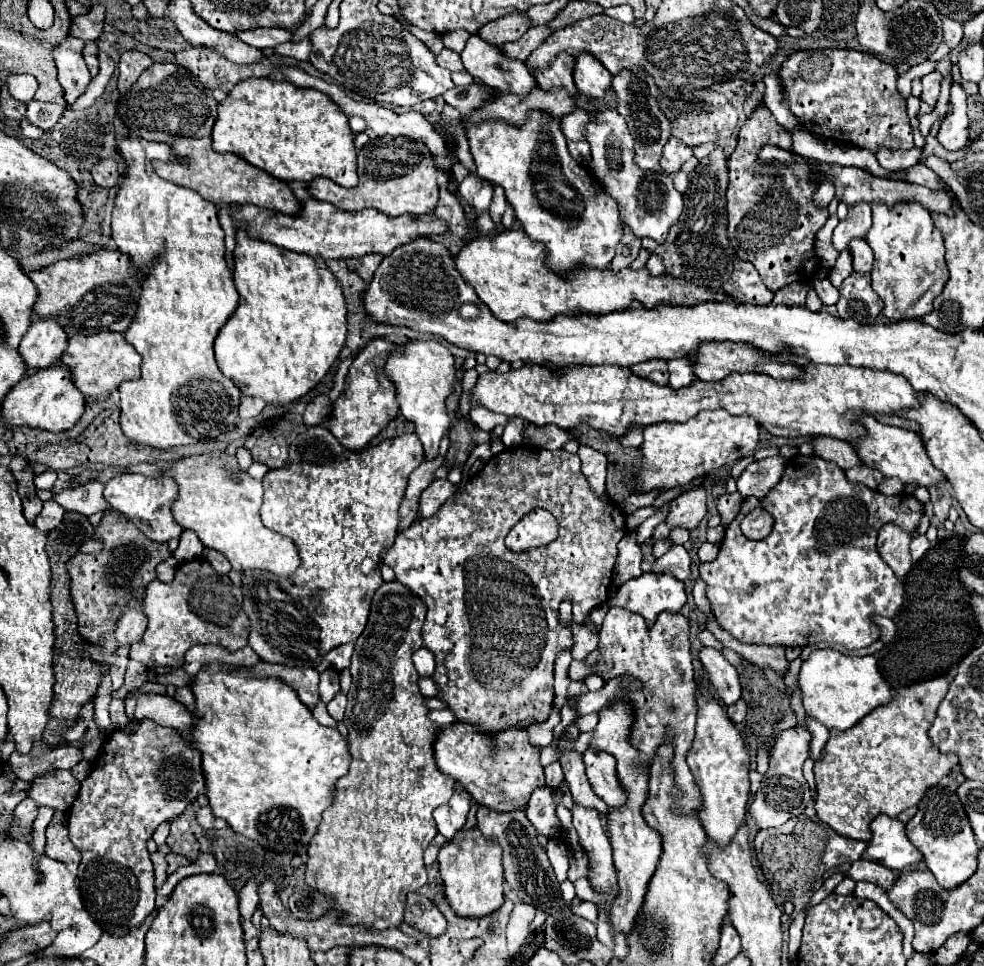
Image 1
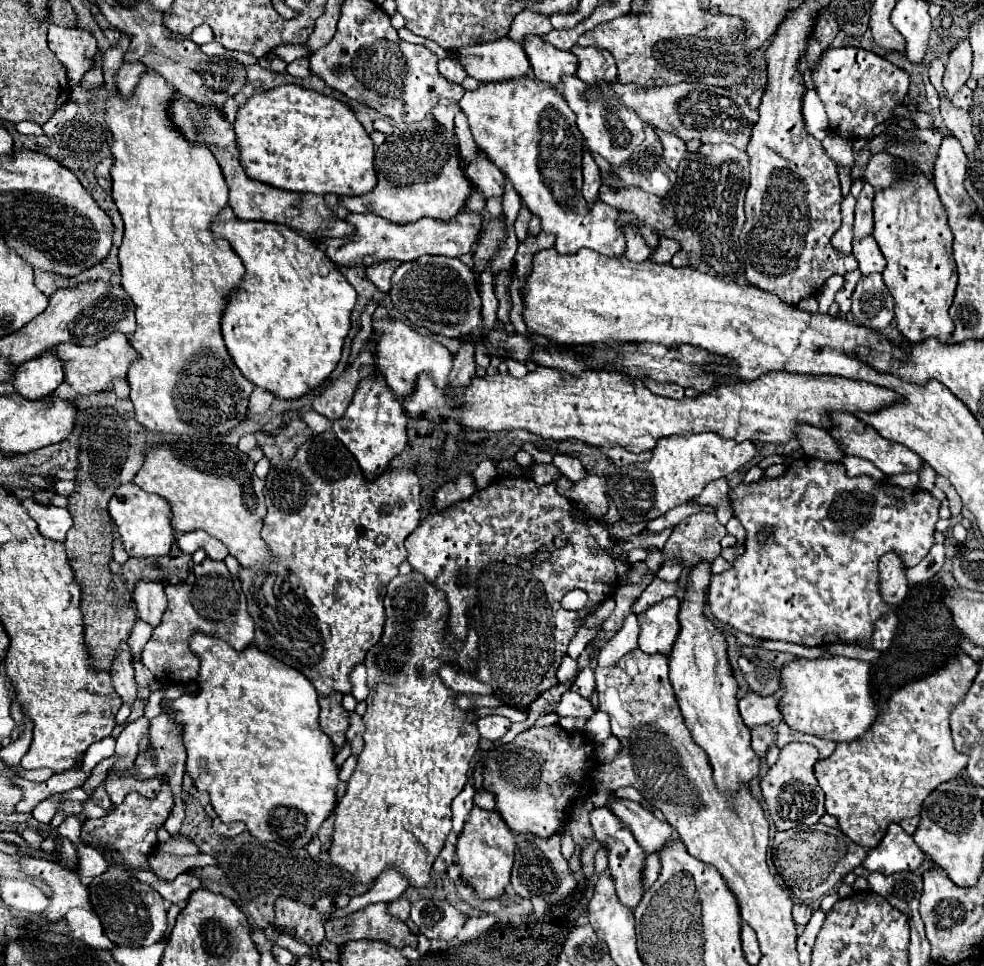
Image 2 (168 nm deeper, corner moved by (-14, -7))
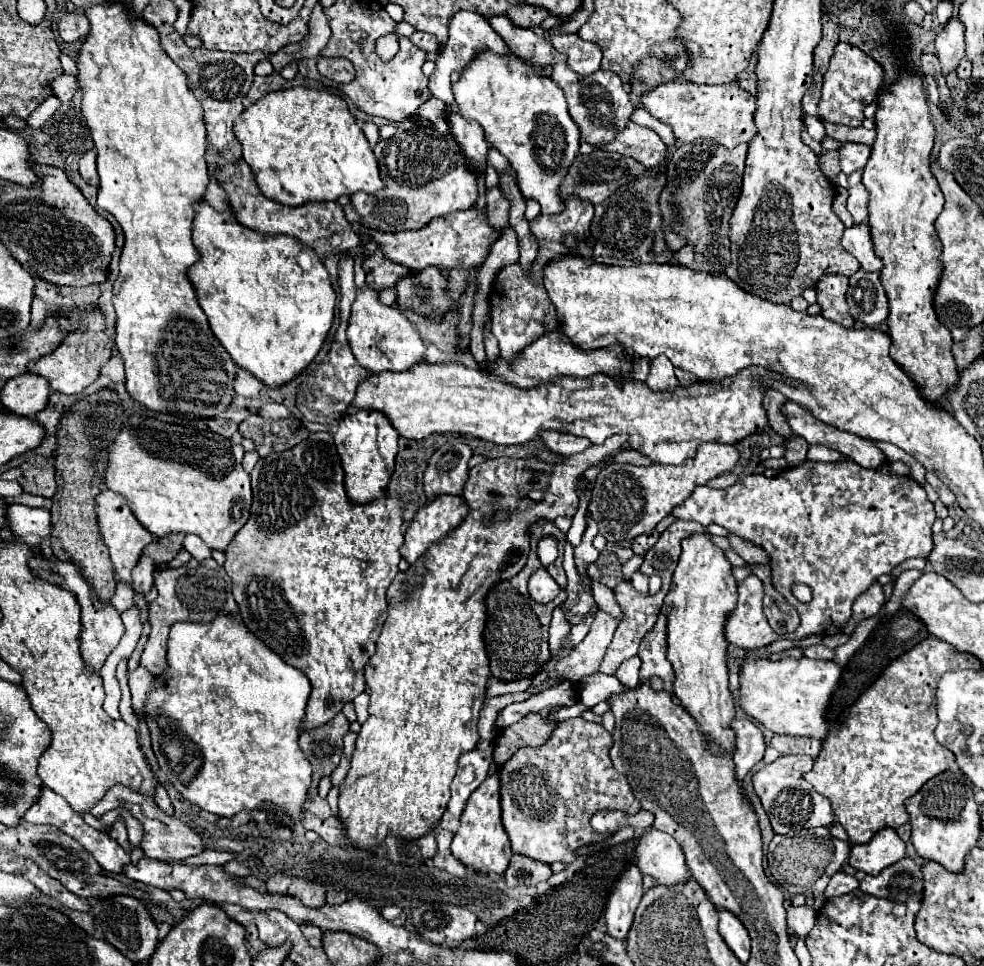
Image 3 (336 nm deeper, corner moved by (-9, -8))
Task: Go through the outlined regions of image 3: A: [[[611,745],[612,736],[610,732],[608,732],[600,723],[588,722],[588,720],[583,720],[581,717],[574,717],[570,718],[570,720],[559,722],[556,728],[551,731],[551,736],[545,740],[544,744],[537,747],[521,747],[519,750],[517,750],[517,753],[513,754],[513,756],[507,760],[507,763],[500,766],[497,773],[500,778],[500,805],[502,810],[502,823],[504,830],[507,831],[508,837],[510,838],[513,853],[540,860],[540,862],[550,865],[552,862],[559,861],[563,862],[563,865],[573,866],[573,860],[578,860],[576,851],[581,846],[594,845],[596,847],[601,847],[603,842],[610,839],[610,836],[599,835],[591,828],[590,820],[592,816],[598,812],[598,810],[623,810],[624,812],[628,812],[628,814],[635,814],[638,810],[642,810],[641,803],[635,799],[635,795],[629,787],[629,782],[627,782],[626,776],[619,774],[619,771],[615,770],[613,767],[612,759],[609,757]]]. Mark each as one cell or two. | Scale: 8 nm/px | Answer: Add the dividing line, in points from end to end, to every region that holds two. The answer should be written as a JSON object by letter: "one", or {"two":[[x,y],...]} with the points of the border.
{"A":"one"}

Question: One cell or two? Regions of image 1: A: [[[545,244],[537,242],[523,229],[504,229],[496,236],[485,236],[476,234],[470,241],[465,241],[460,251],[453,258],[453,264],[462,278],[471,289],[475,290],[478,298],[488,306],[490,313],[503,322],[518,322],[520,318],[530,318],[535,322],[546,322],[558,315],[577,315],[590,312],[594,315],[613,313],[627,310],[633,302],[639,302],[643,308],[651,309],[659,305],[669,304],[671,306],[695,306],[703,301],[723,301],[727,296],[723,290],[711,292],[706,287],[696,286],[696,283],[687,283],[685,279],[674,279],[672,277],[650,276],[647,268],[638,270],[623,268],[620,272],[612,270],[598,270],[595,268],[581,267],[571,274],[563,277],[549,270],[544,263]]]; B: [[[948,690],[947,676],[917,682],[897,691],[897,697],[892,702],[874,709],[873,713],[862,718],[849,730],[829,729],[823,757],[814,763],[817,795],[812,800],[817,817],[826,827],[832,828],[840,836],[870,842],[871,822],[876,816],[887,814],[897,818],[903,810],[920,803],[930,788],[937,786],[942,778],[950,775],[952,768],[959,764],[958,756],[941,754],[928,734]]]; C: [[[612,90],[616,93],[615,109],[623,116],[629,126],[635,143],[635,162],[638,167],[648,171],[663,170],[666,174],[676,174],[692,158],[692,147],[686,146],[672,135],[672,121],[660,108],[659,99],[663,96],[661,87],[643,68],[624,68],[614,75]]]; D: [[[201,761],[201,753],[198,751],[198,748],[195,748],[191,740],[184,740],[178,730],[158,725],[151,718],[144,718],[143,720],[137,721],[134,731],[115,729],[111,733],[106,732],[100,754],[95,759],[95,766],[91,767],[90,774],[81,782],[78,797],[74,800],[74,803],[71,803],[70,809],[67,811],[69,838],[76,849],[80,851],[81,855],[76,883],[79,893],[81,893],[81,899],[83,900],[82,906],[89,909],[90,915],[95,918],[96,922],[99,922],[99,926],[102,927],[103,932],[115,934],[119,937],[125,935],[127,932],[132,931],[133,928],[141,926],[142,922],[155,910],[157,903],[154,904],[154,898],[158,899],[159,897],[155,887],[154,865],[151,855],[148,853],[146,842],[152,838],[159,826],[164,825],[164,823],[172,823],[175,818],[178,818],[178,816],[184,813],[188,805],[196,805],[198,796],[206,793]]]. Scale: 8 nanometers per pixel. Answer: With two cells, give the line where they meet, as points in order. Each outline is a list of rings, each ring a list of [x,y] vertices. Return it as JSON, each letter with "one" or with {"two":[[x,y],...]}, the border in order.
{"A":"one","B":"one","C":{"two":[[671,134],[663,146],[659,157],[661,169]]},"D":"one"}

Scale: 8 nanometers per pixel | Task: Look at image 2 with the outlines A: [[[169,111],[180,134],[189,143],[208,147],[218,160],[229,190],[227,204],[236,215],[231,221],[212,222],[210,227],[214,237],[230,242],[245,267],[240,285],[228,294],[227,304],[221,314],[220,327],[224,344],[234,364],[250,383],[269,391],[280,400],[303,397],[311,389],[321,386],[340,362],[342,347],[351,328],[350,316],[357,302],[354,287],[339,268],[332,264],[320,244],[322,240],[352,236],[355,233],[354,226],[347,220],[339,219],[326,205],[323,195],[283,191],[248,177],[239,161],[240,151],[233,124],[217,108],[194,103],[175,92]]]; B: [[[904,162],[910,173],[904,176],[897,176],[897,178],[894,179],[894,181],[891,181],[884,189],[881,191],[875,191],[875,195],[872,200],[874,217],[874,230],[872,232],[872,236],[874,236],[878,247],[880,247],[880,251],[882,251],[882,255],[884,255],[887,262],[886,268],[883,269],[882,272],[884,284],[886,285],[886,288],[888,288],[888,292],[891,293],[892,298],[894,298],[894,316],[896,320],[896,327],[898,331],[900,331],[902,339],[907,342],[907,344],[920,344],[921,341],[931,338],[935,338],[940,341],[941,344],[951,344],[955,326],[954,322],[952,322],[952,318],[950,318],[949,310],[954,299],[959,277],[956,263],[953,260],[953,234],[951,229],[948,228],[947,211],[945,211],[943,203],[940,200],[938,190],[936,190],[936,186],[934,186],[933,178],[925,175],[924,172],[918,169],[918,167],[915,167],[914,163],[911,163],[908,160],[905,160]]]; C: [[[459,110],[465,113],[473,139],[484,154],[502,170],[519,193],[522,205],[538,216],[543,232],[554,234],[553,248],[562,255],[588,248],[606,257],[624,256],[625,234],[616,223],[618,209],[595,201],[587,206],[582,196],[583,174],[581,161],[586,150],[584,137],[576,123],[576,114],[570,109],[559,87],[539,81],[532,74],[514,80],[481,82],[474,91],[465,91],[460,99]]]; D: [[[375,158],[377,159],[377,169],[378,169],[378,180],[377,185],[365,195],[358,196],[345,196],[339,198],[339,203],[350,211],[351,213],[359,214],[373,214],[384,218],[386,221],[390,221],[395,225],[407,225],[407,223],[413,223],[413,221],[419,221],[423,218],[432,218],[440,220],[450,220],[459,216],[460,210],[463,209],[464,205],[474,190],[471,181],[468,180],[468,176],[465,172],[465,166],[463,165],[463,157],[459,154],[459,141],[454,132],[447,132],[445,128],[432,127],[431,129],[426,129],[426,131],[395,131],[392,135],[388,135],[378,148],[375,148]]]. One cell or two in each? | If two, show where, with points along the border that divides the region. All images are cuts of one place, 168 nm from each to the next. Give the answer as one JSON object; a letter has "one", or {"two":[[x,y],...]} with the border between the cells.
{"A":{"two":[[236,218],[281,223],[304,233],[319,245]]},"B":"one","C":"one","D":"one"}

